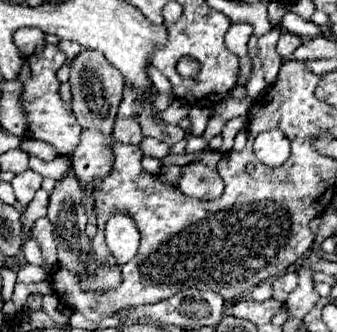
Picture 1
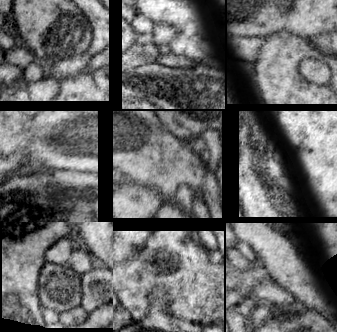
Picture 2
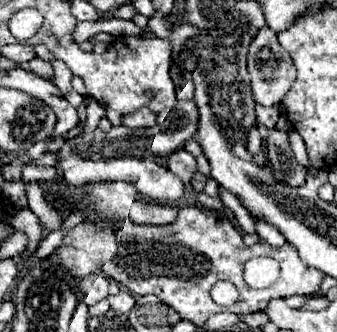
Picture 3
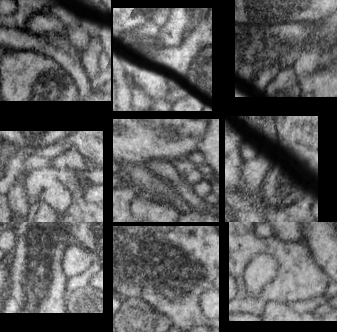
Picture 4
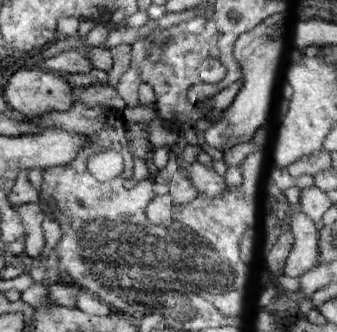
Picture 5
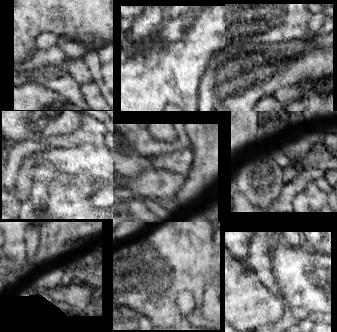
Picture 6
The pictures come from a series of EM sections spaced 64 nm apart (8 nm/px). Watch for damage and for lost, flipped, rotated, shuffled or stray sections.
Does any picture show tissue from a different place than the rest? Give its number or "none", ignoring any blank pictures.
none

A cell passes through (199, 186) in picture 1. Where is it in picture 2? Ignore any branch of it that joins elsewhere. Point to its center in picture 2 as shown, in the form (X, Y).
(134, 207)

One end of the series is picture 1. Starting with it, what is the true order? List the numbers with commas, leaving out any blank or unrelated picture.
1, 5, 6, 4, 3, 2

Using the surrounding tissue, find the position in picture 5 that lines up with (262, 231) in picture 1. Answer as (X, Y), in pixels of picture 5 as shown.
(105, 247)

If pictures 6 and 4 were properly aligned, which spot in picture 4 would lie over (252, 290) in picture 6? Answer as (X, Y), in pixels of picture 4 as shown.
(296, 266)

